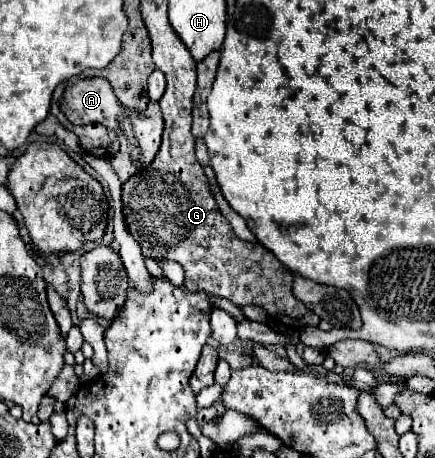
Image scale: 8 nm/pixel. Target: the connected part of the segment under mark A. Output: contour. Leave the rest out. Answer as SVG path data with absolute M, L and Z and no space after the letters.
M91 77L91 79L77 81L73 87L65 91L61 99L61 111L73 125L85 125L89 121L95 121L117 133L121 149L111 157L111 165L123 183L131 179L133 173L139 173L141 169L151 165L151 161L157 157L161 145L161 133L163 133L163 117L161 117L159 103L151 101L145 111L127 109L119 103L107 79Z

